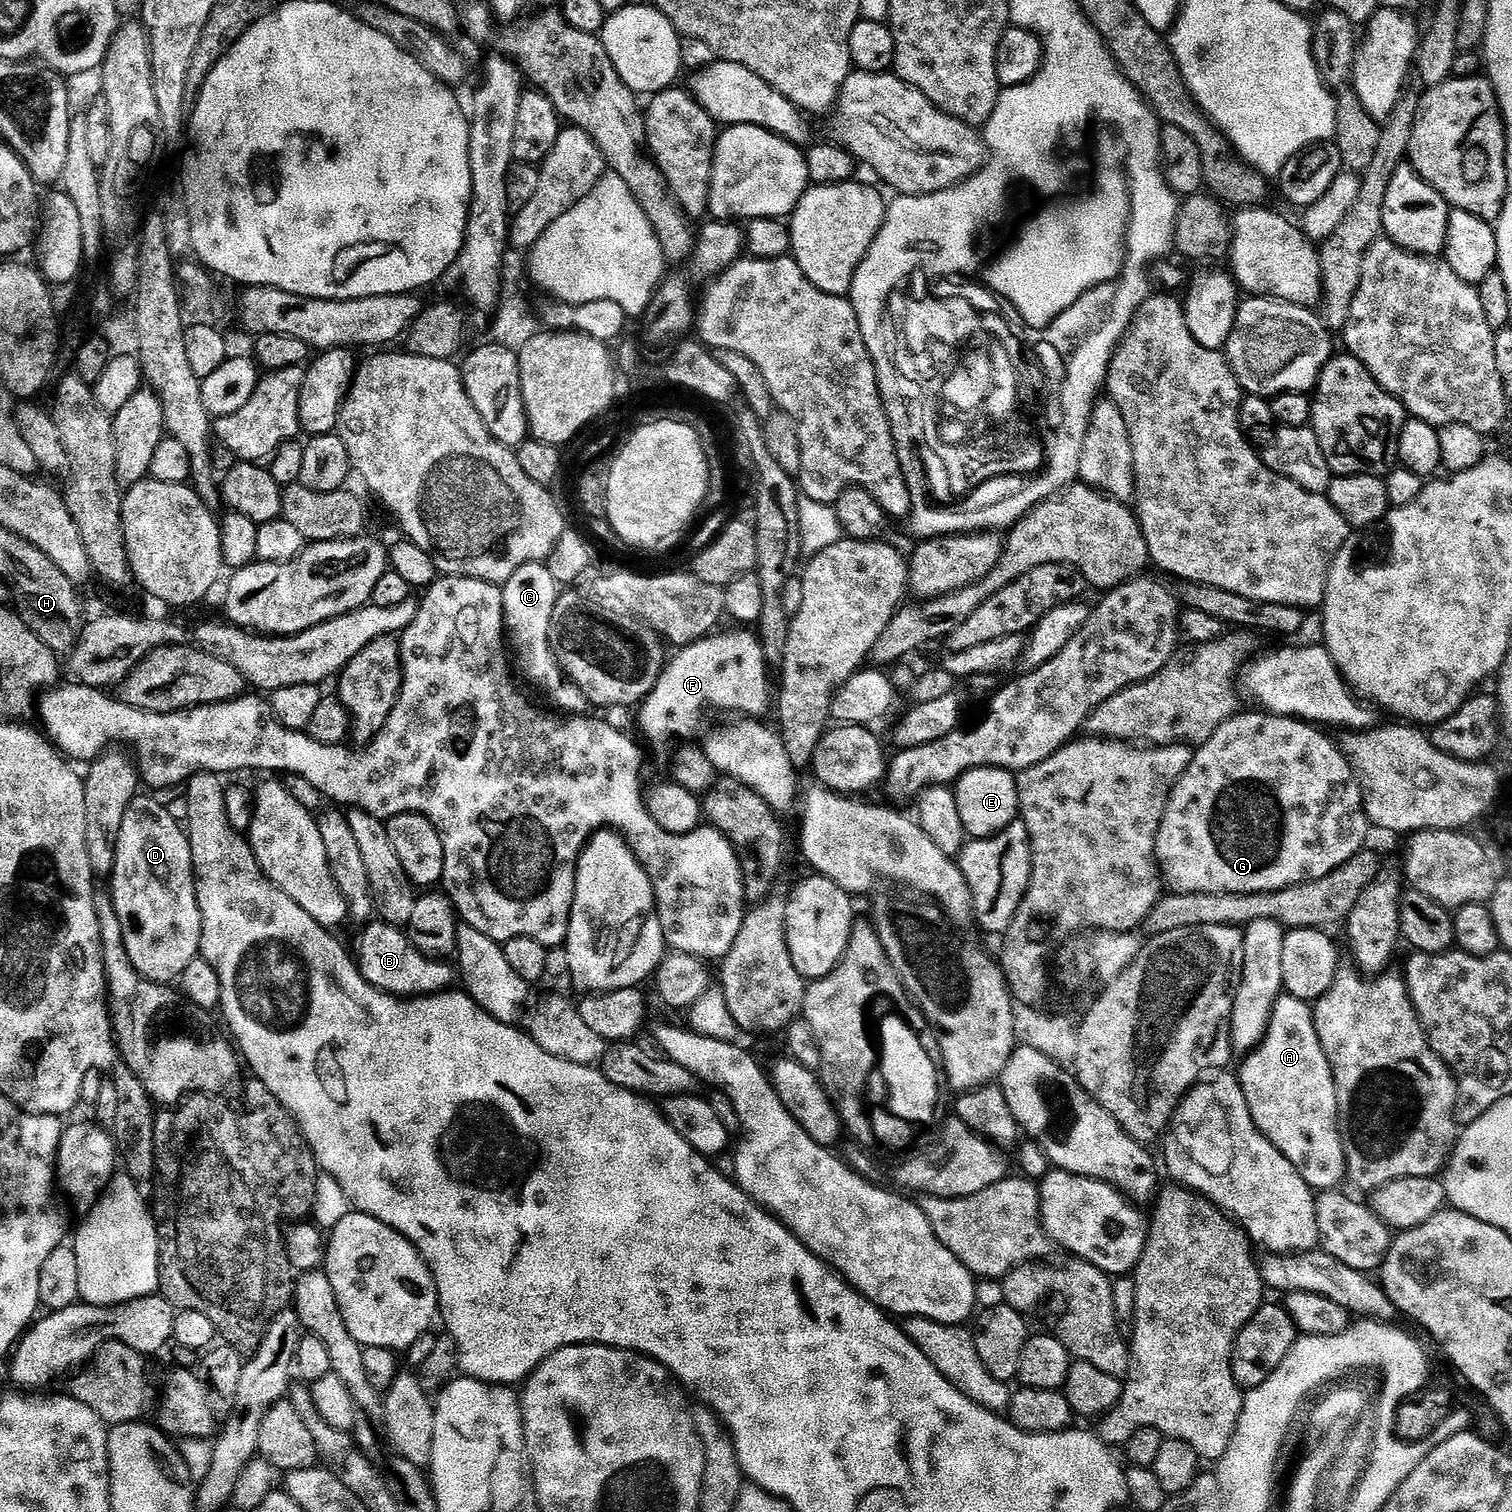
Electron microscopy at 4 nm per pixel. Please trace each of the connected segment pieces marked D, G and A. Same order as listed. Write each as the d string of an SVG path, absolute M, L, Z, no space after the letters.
M137 795L130 810L126 810L126 818L122 818L122 830L118 830L116 857L110 877L110 895L118 922L122 922L122 938L134 970L138 970L140 977L151 984L168 986L179 981L186 966L190 966L190 962L201 955L202 914L196 897L196 875L188 833L181 821L179 824L158 801L144 795Z
M1263 710L1244 712L1231 716L1207 740L1195 749L1190 766L1180 775L1180 781L1168 799L1160 829L1156 835L1156 862L1160 866L1161 877L1174 892L1277 892L1291 884L1301 884L1307 880L1317 880L1330 874L1338 866L1345 864L1354 854L1365 851L1370 821L1364 809L1364 795L1356 781L1354 770L1344 756L1339 743L1327 736L1323 727L1294 716L1274 716Z
M1281 995L1272 1007L1264 1039L1243 1057L1244 1065L1238 1071L1238 1079L1256 1129L1294 1165L1313 1190L1329 1190L1335 1189L1340 1179L1345 1179L1344 1147L1340 1137L1338 1098L1332 1067L1318 1042L1312 1010L1313 1005L1309 1001Z

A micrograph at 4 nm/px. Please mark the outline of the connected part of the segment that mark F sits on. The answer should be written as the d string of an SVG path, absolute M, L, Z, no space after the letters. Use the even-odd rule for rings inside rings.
M732 626L729 632L717 630L692 644L683 645L676 657L669 659L660 671L654 690L639 705L640 728L653 740L660 744L663 740L680 740L676 742L692 742L697 738L700 727L704 724L704 715L717 708L720 712L741 712L744 718L760 718L763 712L773 707L774 680L768 677L770 665L764 647L760 644L759 635L744 626Z

